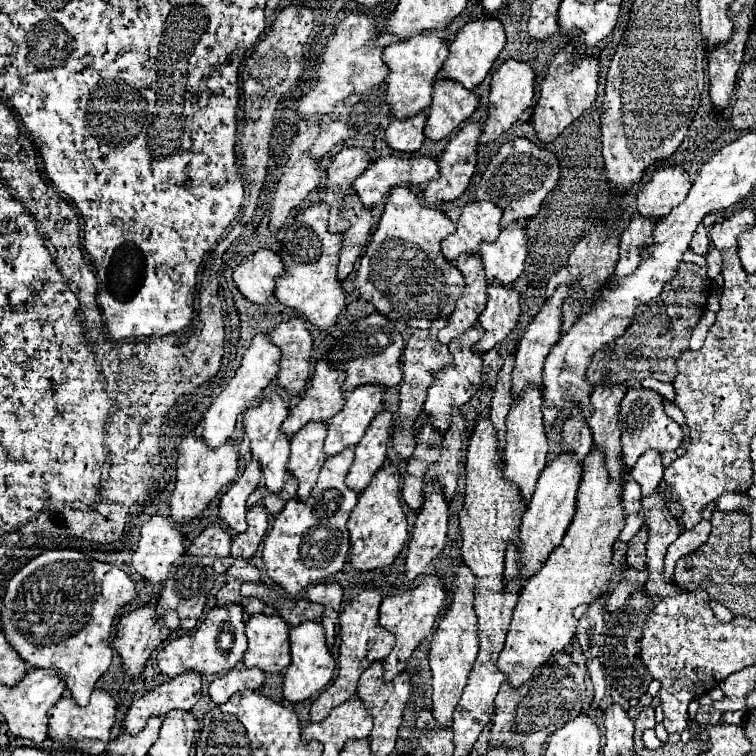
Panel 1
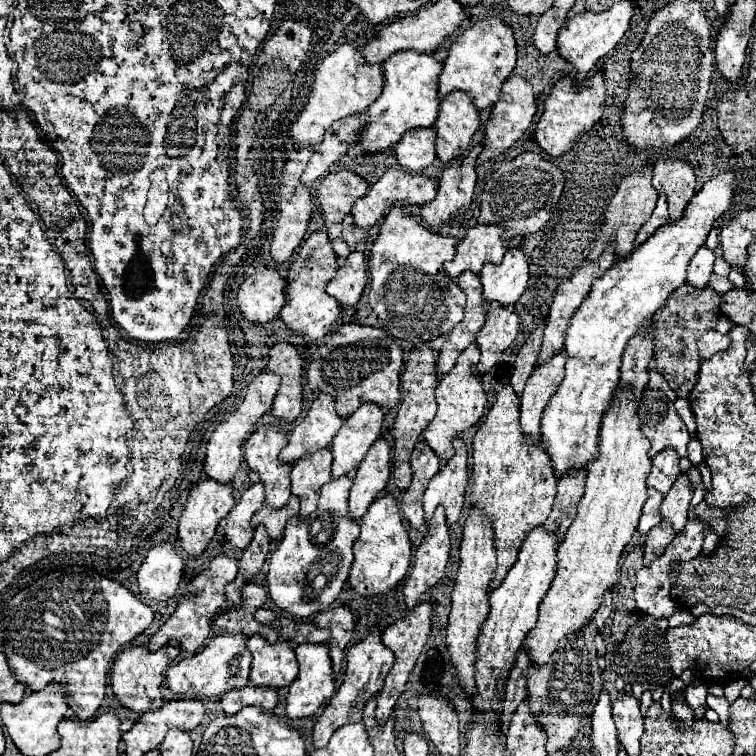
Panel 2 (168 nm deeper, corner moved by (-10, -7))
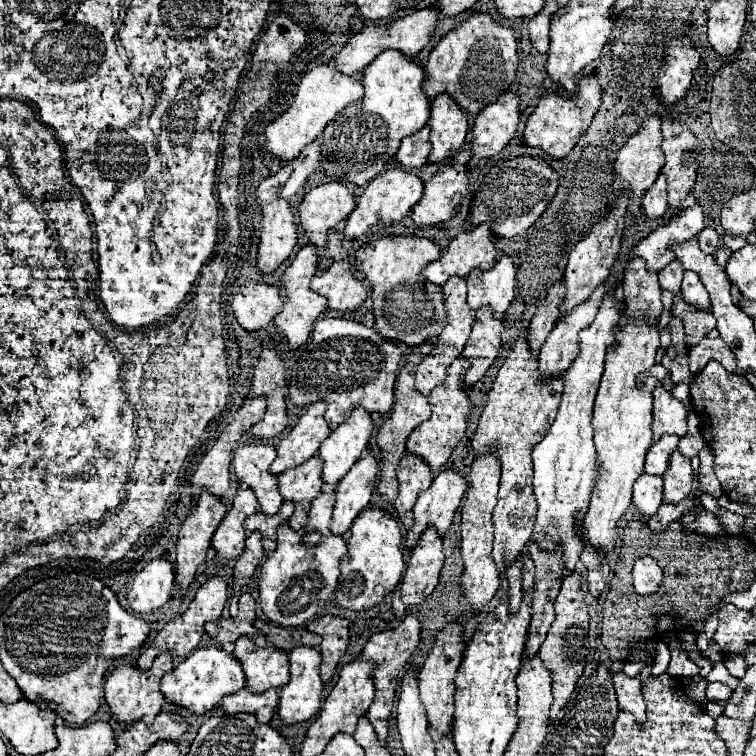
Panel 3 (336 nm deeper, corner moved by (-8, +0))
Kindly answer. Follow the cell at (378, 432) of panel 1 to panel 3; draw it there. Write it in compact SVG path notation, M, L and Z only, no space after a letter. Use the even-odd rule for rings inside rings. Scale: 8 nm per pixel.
M365 454L337 484L335 510L331 520L333 534L343 536L359 512L365 510L377 484L377 470L377 460L371 454Z

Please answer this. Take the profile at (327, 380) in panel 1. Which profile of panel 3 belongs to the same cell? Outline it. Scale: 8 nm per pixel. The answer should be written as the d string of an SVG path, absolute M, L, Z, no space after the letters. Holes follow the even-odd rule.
M315 402L305 410L305 414L299 418L293 430L279 442L277 458L271 464L269 472L279 476L289 468L307 462L319 452L321 442L331 434L331 428L323 418L325 408L325 402Z

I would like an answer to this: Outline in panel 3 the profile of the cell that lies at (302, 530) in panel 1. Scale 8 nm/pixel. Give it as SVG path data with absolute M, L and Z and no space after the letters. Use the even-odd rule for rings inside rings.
M321 492L309 510L307 524L295 532L289 524L277 528L277 548L267 556L267 562L259 574L259 600L263 614L283 626L299 628L315 618L333 598L337 578L339 578L339 560L347 554L347 542L343 536L335 536L329 530L331 512L333 512L335 492Z

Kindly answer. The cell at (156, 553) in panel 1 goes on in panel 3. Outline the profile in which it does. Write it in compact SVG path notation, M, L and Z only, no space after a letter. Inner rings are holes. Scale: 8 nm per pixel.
M165 558L149 562L143 572L137 574L127 594L129 608L135 614L159 610L173 594L173 566Z

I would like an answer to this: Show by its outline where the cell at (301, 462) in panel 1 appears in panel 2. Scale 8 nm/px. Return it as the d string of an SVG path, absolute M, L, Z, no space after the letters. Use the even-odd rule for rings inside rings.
M325 447L311 455L303 455L303 459L299 459L293 465L291 491L301 499L301 511L299 511L301 519L305 519L317 509L319 489L327 481L331 481L331 461L333 461L331 449Z

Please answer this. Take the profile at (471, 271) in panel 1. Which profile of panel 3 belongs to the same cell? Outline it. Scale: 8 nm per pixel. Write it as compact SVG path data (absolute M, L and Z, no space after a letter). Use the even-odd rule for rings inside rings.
M453 276L449 278L443 288L443 300L445 300L445 310L447 310L447 326L443 328L443 332L437 336L437 344L433 346L431 354L423 358L423 362L417 366L417 376L415 376L415 388L423 394L423 396L429 396L431 390L443 382L445 378L445 370L447 366L461 356L463 348L465 348L465 342L469 338L469 332L473 328L473 320L475 320L475 312L467 306L465 298L467 298L467 284L465 284L465 278L459 278L459 276Z

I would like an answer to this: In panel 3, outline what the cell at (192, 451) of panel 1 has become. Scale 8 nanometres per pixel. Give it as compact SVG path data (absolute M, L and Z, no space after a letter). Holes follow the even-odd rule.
M203 492L199 502L197 502L197 508L185 518L181 530L179 530L179 540L177 540L177 562L175 562L175 582L181 590L181 596L187 596L187 588L191 586L191 582L195 580L195 574L199 570L199 566L205 562L205 556L207 556L207 550L211 546L211 538L217 530L217 526L221 524L221 520L225 518L227 514L227 506L221 498L215 498L211 496L209 492Z

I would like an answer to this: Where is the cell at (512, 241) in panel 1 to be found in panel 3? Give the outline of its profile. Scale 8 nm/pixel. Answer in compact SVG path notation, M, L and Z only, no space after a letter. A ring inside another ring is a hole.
M503 256L491 270L473 270L467 280L467 304L471 310L489 306L493 314L503 314L515 294L515 272L509 256Z

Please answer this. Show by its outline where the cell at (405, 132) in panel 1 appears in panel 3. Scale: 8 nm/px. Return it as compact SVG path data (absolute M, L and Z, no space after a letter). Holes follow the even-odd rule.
M429 126L421 128L419 132L403 138L401 148L397 152L397 160L407 166L407 168L421 168L427 164L427 156L429 156Z

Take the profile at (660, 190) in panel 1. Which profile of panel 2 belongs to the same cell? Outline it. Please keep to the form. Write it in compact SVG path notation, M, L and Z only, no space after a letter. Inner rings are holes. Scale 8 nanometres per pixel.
M659 161L653 169L653 187L667 195L669 217L675 221L695 195L695 173L685 161Z

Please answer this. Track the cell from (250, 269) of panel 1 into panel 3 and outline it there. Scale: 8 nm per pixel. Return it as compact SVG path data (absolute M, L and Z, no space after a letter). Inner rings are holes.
M245 284L233 298L233 314L241 328L253 332L265 328L283 308L279 288L269 284Z

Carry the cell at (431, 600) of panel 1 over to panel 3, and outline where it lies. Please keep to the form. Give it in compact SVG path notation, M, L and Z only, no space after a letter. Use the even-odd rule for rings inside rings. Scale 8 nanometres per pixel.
M405 616L405 620L399 624L399 628L395 630L387 630L387 632L379 632L373 634L369 638L369 642L365 644L363 652L361 652L361 660L371 660L375 664L373 670L373 682L375 682L375 700L367 712L367 718L371 722L371 726L375 728L379 742L385 744L387 742L387 726L389 726L389 716L391 716L391 708L393 708L393 700L395 700L395 690L397 690L397 678L399 672L405 668L407 660L411 658L411 654L415 652L417 644L419 644L419 620L415 616Z

